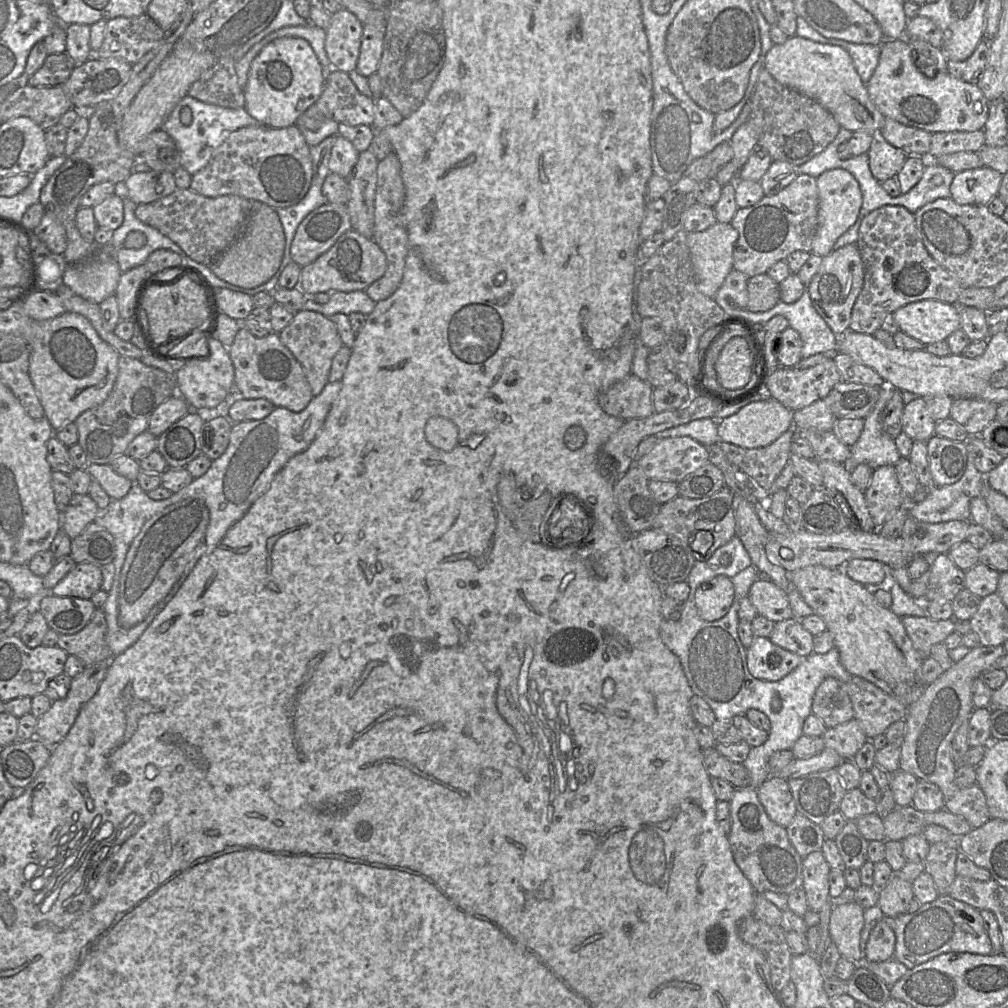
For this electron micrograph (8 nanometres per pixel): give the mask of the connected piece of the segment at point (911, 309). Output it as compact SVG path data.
M926 299L893 312L899 330L923 345L946 341L960 326L959 306Z

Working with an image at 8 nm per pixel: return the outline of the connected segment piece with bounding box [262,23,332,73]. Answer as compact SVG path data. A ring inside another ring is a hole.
M312 23L303 26L291 26L281 28L264 37L263 46L281 37L297 37L306 40L315 52L320 64L326 73L331 70L331 64L325 50L326 32L324 29L315 26Z

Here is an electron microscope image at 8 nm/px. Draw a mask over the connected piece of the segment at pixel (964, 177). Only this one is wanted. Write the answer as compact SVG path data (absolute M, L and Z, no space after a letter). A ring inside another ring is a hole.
M985 165L959 171L950 185L950 197L960 205L987 205L992 197L998 195L1002 176Z

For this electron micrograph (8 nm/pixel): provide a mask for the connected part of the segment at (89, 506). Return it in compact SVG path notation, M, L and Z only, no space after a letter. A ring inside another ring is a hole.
M74 493L61 514L61 528L72 540L93 522L99 513L100 509L88 494Z

